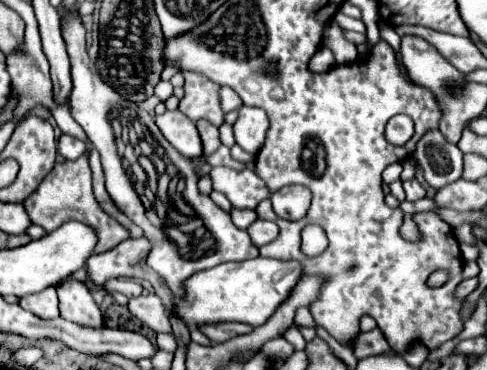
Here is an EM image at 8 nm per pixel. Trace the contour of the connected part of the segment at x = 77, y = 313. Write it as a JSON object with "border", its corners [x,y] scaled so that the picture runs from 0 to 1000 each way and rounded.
{"border":[[[140,759],[119,776],[123,857],[172,884],[214,884],[214,851],[193,819],[181,776],[164,759]]]}

